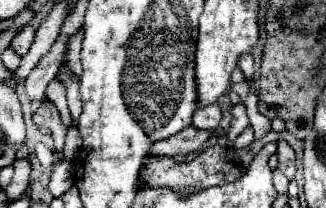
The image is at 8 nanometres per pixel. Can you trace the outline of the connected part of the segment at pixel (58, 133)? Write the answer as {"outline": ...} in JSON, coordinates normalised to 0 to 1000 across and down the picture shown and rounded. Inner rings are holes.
{"outline":[[[135,486],[117,534],[98,553],[98,582],[110,591],[117,611],[141,611],[166,649],[166,707],[172,707],[172,745],[178,764],[196,764],[190,745],[190,707],[196,707],[196,659],[202,659],[202,611],[190,601],[190,572],[184,572],[184,543],[178,524],[166,514],[160,486]]]}

